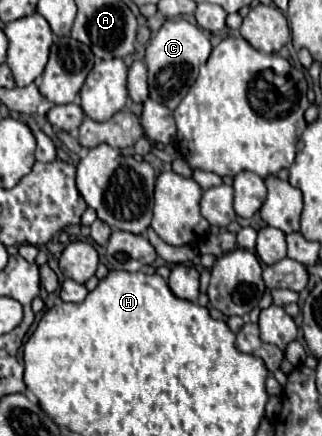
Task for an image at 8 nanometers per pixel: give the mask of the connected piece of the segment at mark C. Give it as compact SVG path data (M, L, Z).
M185 18L167 20L159 32L149 40L145 50L145 64L149 68L149 98L175 110L193 86L199 74L199 66L207 62L211 54L209 34Z

